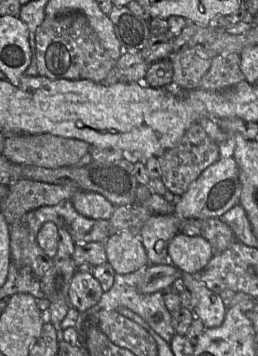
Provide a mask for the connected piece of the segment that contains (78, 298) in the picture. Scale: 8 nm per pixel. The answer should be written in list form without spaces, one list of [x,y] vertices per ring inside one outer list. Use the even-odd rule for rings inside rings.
[[[76,271],[69,287],[69,307],[74,307],[79,312],[96,305],[103,294],[100,282],[93,274]]]

